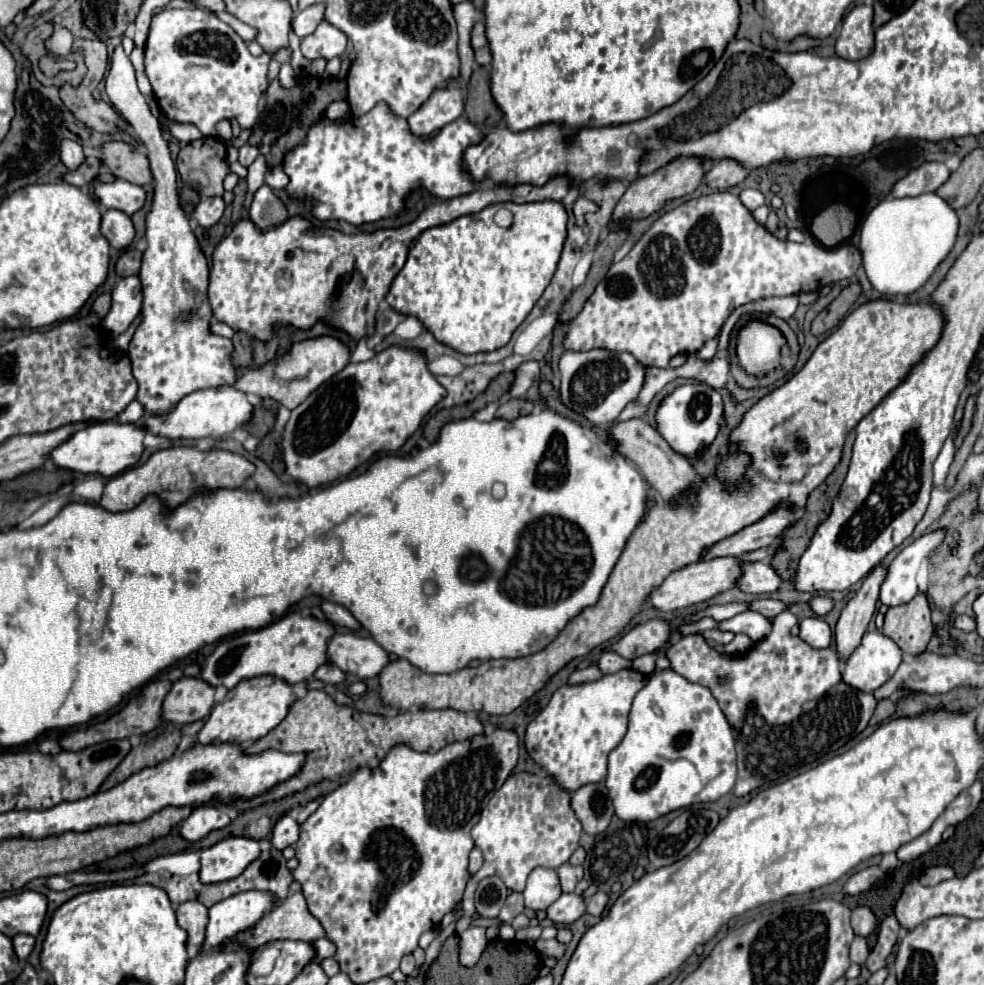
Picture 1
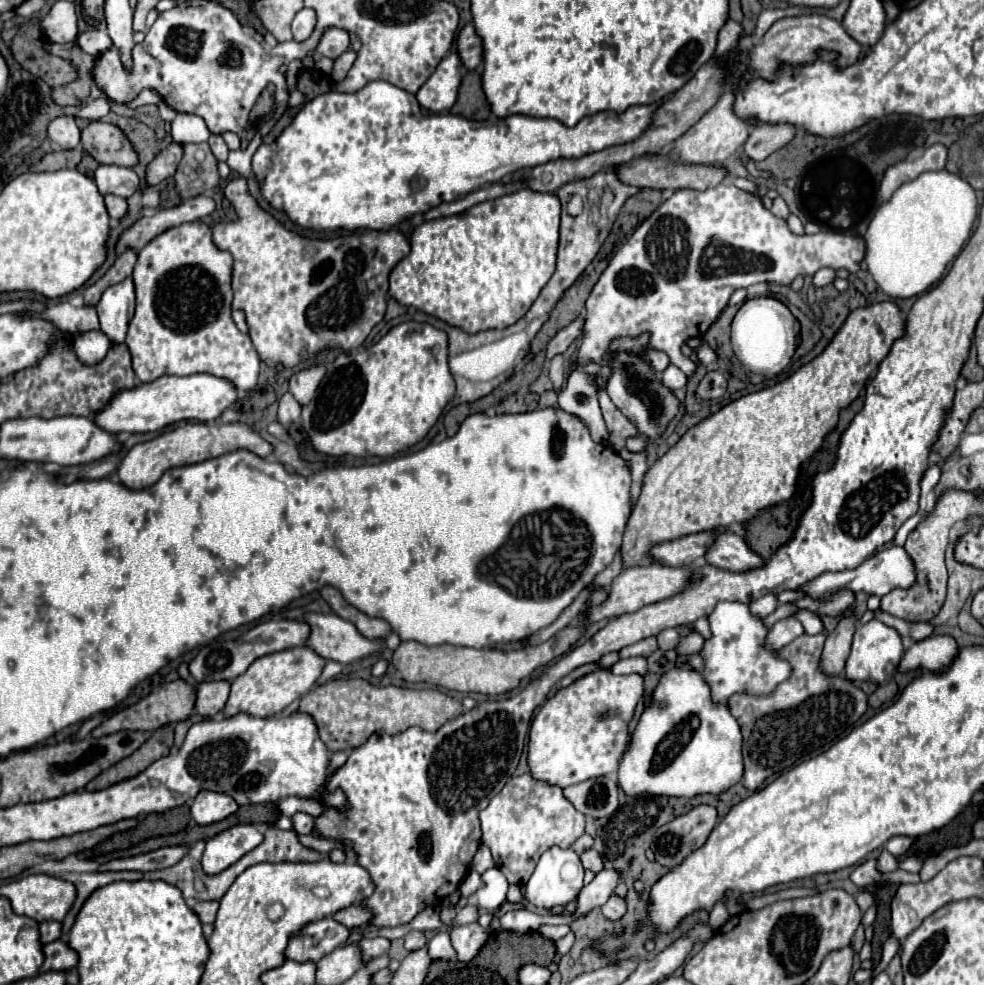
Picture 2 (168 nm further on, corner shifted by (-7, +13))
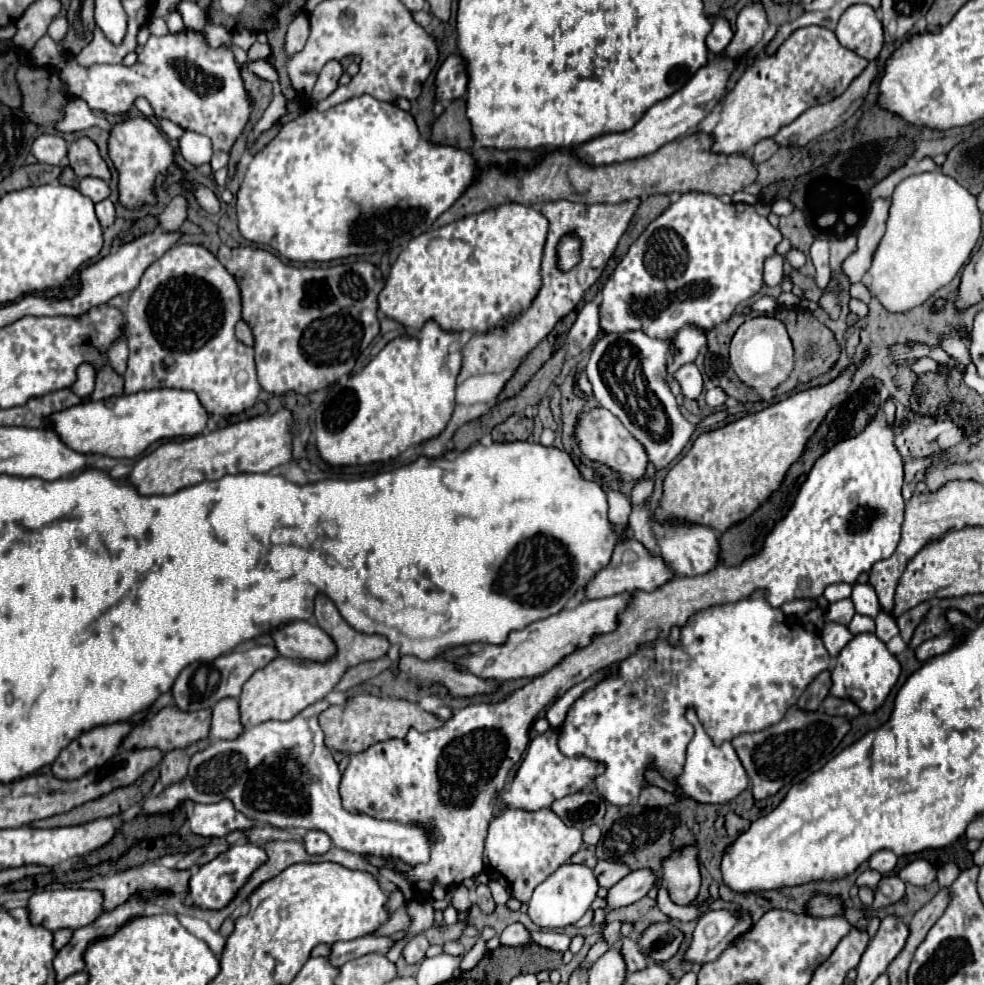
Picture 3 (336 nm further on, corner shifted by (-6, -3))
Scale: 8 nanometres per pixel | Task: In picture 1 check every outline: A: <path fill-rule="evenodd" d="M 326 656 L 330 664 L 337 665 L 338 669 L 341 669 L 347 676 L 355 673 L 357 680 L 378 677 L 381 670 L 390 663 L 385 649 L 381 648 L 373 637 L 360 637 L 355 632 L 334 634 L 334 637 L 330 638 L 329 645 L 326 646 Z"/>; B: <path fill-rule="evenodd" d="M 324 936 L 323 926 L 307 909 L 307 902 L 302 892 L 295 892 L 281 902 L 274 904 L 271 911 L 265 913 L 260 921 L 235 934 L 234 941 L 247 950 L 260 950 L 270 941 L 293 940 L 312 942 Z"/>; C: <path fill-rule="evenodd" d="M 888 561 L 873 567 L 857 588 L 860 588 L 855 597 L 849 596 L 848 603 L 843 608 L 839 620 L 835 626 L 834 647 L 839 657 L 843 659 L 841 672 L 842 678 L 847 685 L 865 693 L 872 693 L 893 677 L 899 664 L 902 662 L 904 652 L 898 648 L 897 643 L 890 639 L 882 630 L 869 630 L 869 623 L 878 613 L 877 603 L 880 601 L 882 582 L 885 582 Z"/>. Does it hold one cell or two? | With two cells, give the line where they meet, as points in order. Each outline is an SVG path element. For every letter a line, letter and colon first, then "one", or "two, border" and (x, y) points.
A: one
B: one
C: two, border (868, 630), (862, 635), (860, 642), (845, 661)

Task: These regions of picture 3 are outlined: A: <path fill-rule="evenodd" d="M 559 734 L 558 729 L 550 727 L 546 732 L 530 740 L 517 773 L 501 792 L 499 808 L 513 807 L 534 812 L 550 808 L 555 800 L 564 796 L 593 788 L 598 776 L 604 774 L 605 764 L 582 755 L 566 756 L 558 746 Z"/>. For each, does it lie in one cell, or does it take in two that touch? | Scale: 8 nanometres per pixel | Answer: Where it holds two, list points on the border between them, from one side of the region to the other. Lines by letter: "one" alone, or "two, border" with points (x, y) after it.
A: one

